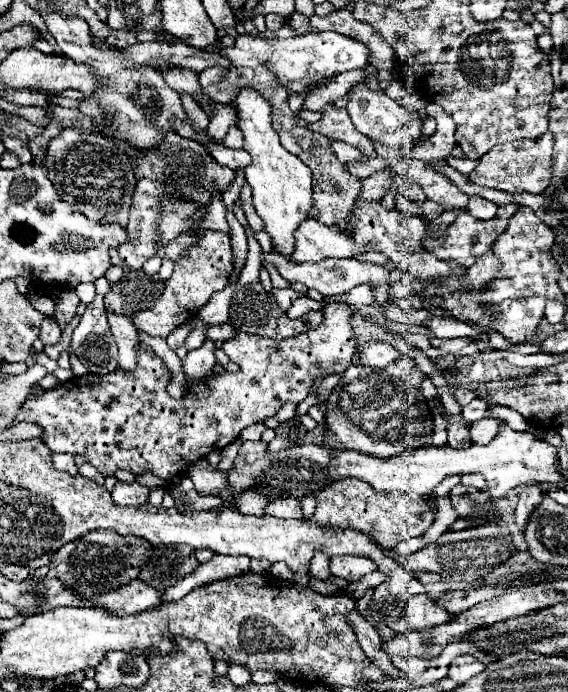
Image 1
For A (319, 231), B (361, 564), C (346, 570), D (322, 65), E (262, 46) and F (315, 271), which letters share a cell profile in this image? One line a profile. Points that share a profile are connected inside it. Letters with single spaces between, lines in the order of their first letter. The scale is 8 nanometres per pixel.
A
B C
D E
F

